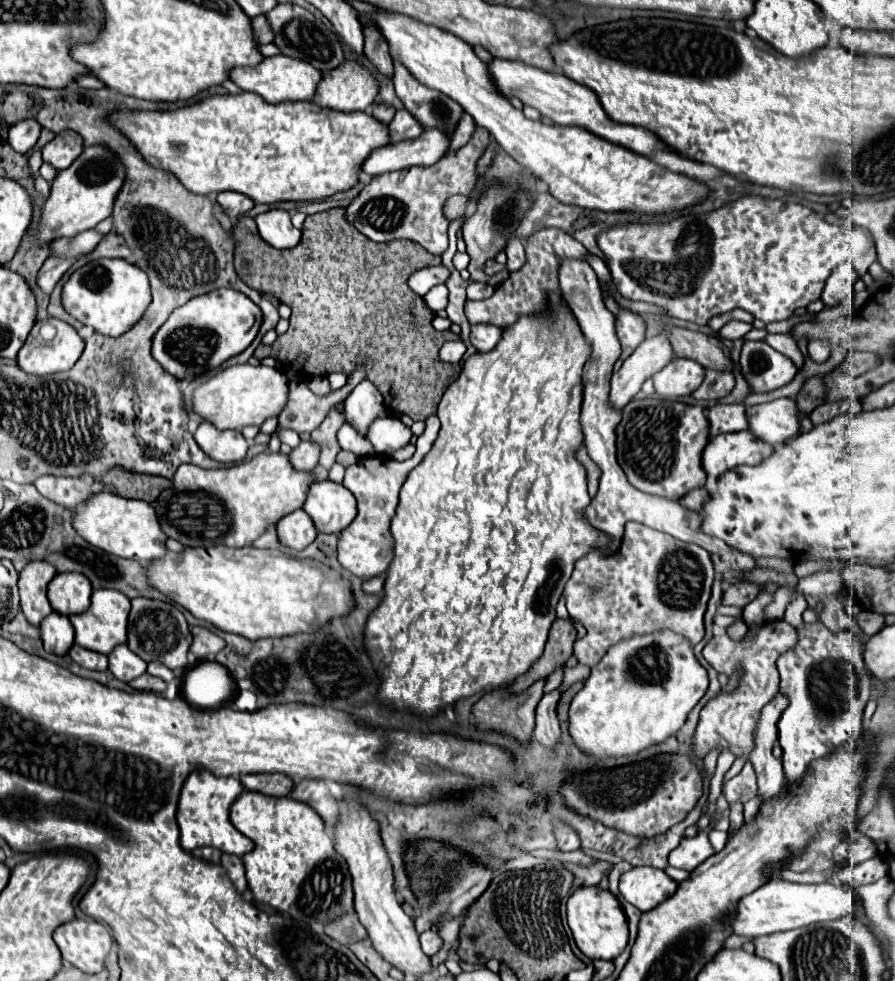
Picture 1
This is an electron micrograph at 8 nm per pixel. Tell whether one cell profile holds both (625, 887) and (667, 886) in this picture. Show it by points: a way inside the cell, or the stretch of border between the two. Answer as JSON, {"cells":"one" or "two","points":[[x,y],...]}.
{"cells":"one","points":[[642,889],[662,879]]}

